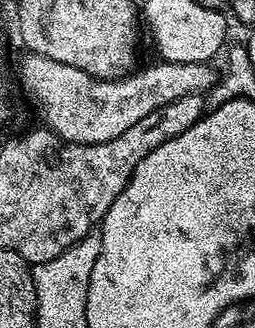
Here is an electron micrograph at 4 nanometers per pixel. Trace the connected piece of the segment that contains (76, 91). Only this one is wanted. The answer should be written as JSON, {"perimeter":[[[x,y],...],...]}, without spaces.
{"perimeter":[[[24,52],[20,58],[20,82],[32,97],[33,104],[40,106],[43,125],[53,134],[66,142],[96,144],[117,138],[130,128],[130,124],[136,124],[152,110],[182,96],[207,92],[217,85],[218,78],[208,62],[160,60],[157,63],[157,66],[148,66],[145,70],[129,72],[122,78],[95,78],[82,72],[82,68],[58,64],[58,60],[50,60],[45,54]]]}

